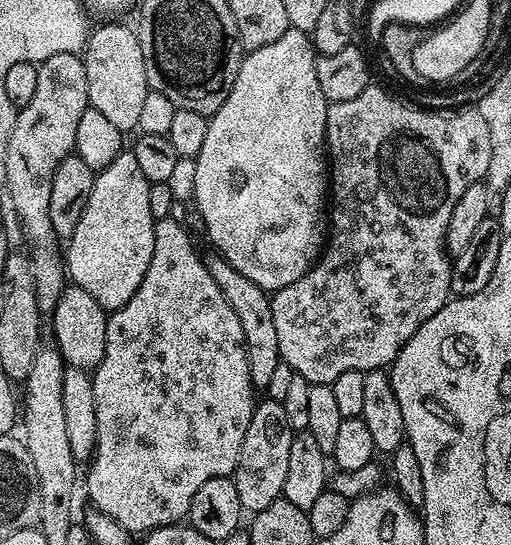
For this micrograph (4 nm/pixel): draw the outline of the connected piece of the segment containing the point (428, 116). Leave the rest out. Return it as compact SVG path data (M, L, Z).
M376 84L368 85L358 96L350 100L333 102L328 107L326 116L326 154L330 159L330 233L326 245L311 270L307 270L294 284L286 284L286 288L275 291L271 295L274 328L278 335L278 352L280 361L292 369L293 374L302 376L314 386L331 386L342 372L355 370L384 370L391 367L398 352L438 312L450 301L452 294L452 262L444 248L446 224L450 224L450 212L454 212L454 204L470 184L481 181L490 168L492 155L492 137L483 113L476 108L460 108L450 110L430 110L419 104L411 106L392 94L387 94Z

